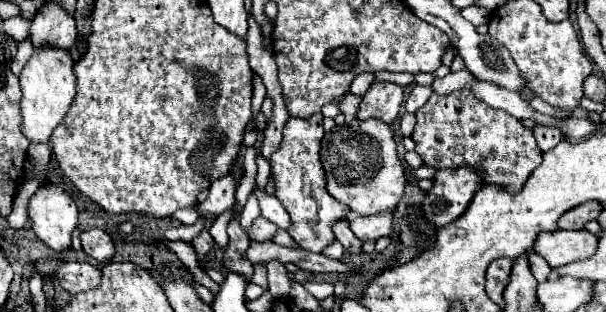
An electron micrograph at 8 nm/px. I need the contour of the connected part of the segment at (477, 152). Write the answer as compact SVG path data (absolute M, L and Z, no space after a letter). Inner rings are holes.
M468 88L452 94L436 94L416 112L416 126L412 132L416 152L426 166L442 168L472 168L484 184L496 184L506 192L520 192L528 176L538 168L542 152L536 144L534 132L504 110L496 110L478 100Z

